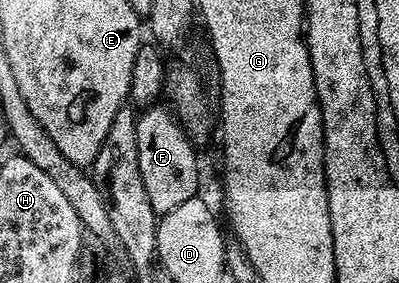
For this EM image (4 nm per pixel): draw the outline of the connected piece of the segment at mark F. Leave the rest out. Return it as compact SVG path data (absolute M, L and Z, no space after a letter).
M154 105L144 108L137 115L137 140L139 141L139 177L147 189L147 201L159 217L171 213L183 201L198 198L197 186L201 171L197 168L197 151L194 140L181 126L181 120L168 106Z

